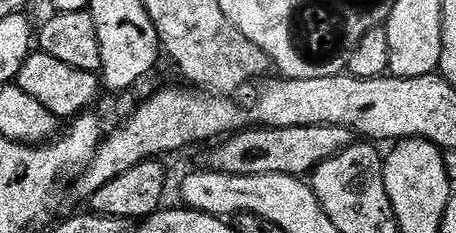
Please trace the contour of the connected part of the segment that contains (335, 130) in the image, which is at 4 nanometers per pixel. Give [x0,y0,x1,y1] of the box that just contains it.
[210,124,353,178]

